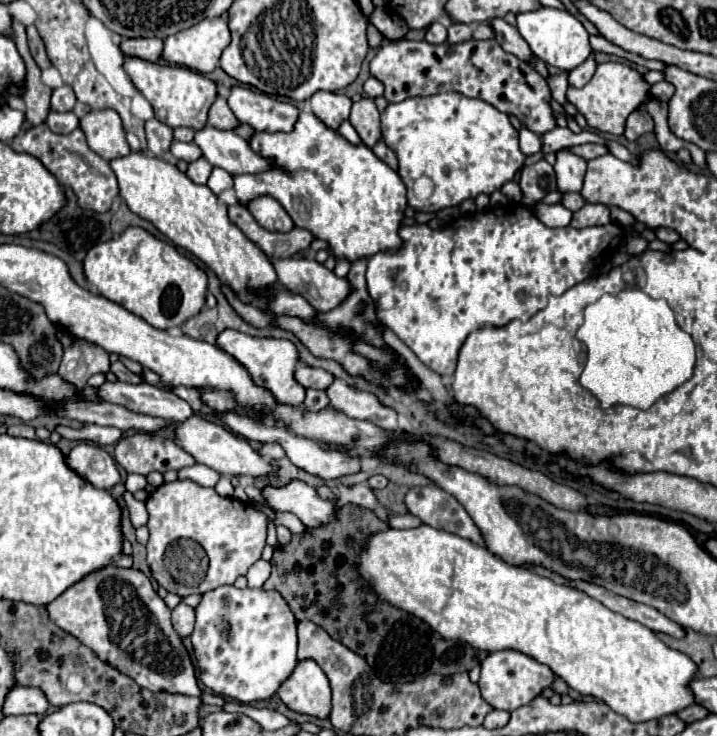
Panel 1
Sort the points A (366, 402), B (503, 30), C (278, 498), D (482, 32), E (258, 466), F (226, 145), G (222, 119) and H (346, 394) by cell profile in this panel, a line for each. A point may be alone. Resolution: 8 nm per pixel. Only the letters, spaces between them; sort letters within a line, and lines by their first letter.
A H
B
C
D
E
F
G

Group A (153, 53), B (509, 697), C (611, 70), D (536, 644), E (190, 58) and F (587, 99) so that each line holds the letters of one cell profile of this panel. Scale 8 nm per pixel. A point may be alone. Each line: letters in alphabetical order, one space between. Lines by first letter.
A
B
C F
D
E

